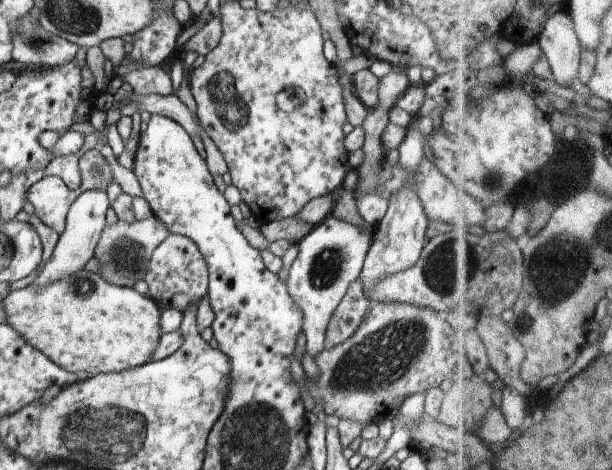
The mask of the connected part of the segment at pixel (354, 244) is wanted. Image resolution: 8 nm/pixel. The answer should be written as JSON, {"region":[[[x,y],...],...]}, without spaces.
{"region":[[[334,216],[317,224],[298,244],[298,256],[289,270],[287,288],[290,297],[302,311],[302,331],[306,335],[306,351],[314,358],[325,348],[328,323],[350,285],[359,278],[370,249],[374,231],[358,227]]]}

